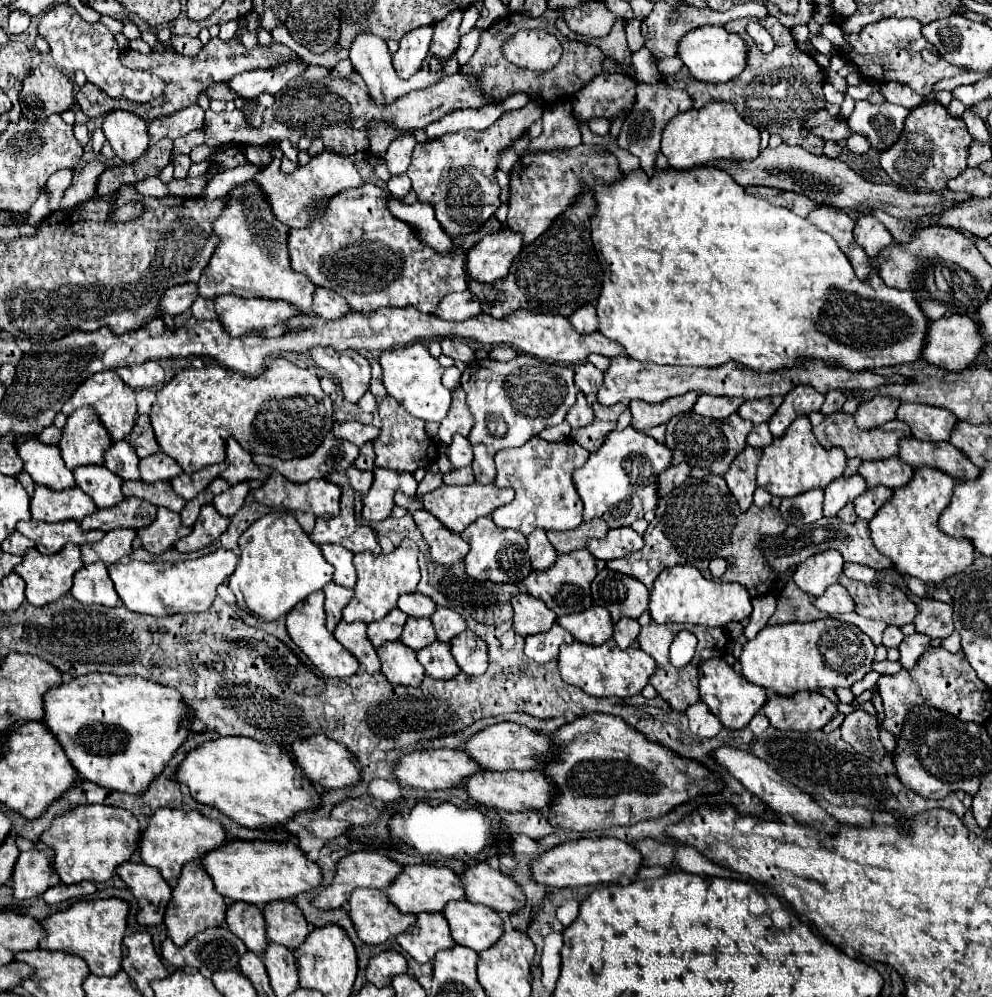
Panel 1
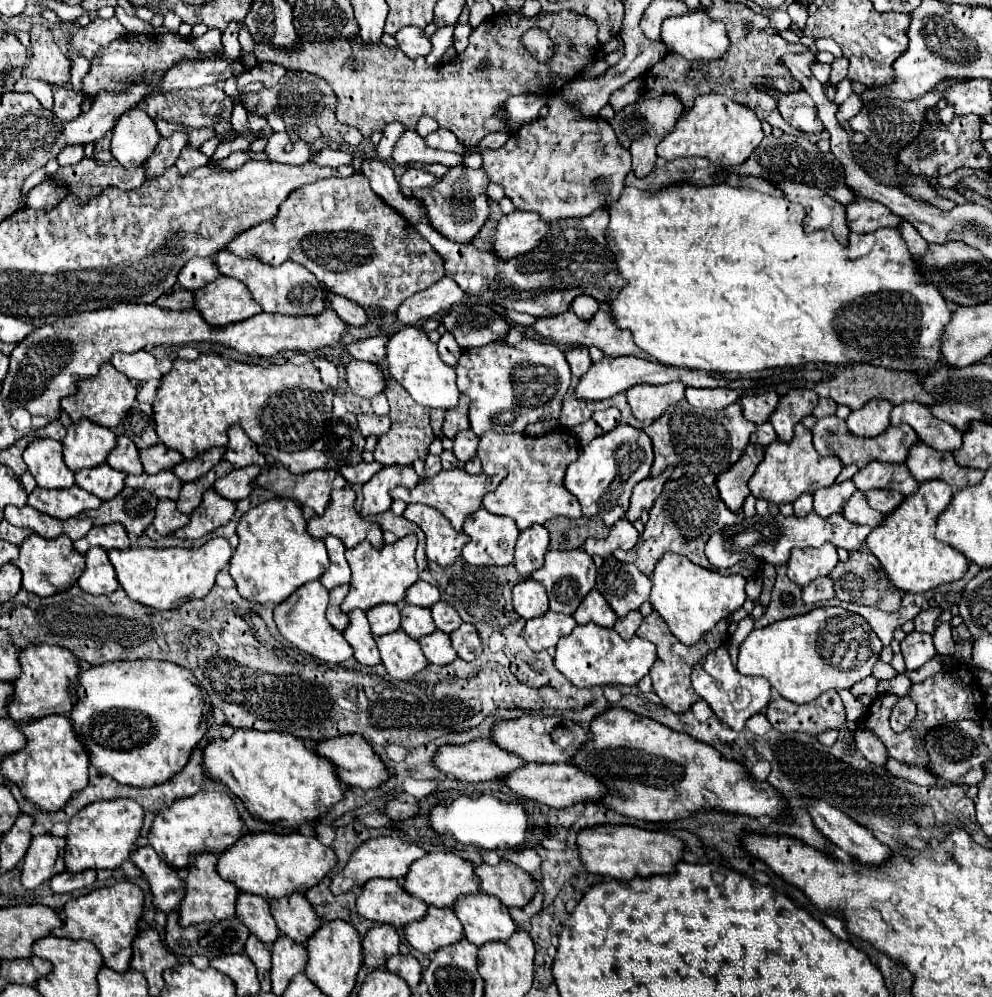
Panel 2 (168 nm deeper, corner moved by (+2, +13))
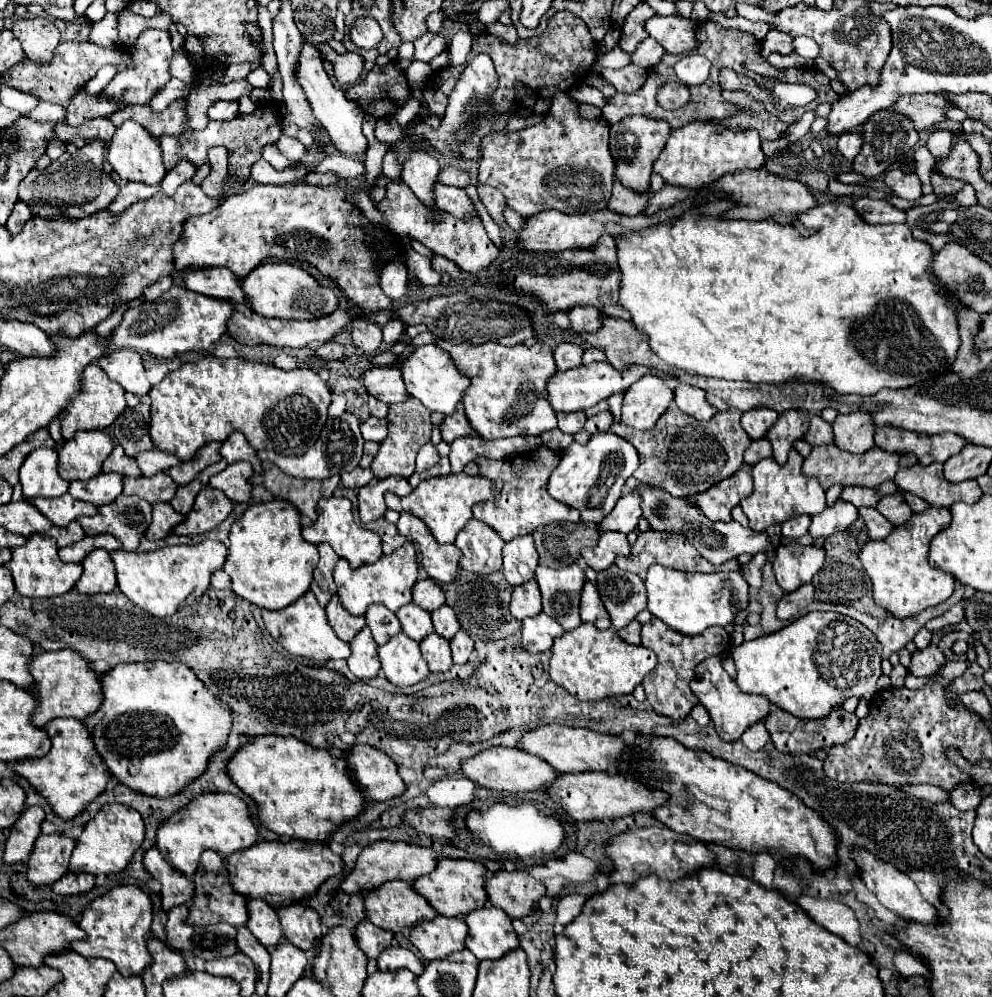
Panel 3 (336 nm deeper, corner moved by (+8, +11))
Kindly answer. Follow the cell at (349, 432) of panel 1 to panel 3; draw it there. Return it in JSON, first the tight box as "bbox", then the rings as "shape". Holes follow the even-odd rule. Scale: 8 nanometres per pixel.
{"bbox":[361,416,387,442],"shape":[[[369,416],[365,422],[361,422],[361,434],[365,440],[383,442],[387,438],[387,418]]]}

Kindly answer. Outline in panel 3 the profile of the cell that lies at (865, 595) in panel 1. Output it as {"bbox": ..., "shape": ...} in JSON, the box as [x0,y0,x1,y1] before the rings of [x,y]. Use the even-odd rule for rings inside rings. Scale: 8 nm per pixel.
{"bbox":[811,530,889,618],"shape":[[[847,530],[833,534],[831,538],[825,540],[823,550],[825,550],[825,564],[819,570],[819,574],[815,574],[815,578],[811,580],[811,584],[815,586],[815,600],[851,606],[851,608],[855,608],[859,612],[867,612],[875,618],[887,618],[889,614],[873,602],[871,580],[867,578],[867,572],[863,570],[863,564],[859,562],[857,536],[849,536]]]}

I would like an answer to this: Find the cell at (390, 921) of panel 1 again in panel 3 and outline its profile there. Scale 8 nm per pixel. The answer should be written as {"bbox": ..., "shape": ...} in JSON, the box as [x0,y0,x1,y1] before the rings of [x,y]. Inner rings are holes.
{"bbox":[365,880,437,934],"shape":[[[391,880],[371,890],[365,898],[365,910],[375,926],[395,934],[437,916],[429,902],[417,894],[413,884],[403,880]]]}

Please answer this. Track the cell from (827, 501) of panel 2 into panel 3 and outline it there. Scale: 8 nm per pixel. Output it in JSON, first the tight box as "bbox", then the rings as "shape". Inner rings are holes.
{"bbox":[809,500,857,540],"shape":[[[837,500],[835,506],[827,506],[821,514],[815,514],[815,518],[811,516],[809,534],[815,540],[829,538],[835,532],[847,530],[855,520],[857,520],[857,508],[843,500]]]}

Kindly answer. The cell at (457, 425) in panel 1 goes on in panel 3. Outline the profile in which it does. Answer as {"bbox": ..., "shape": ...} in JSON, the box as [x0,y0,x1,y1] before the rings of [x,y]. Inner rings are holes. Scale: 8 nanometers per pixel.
{"bbox":[441,402,479,444],"shape":[[[459,402],[459,406],[457,406],[457,412],[455,414],[451,414],[451,416],[447,416],[445,420],[443,420],[443,424],[441,424],[441,434],[443,434],[443,440],[447,442],[447,444],[451,444],[455,438],[459,438],[459,436],[479,436],[473,428],[471,428],[471,424],[467,422],[467,416],[465,416],[465,410],[463,410],[463,404]]]}

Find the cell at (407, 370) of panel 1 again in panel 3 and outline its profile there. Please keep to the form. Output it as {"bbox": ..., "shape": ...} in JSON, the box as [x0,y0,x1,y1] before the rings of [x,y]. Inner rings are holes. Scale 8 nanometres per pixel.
{"bbox":[401,344,471,416],"shape":[[[435,344],[415,348],[415,352],[403,362],[401,372],[403,372],[407,392],[413,398],[417,398],[425,408],[435,410],[435,412],[443,412],[445,416],[455,412],[457,402],[463,398],[463,392],[471,384],[469,378],[457,370],[453,358],[443,348],[439,348]]]}

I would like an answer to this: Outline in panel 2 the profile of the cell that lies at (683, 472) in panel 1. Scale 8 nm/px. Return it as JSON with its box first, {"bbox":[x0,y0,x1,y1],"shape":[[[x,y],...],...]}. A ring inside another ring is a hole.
{"bbox":[625,468,675,520],"shape":[[[665,468],[665,474],[659,474],[657,478],[653,478],[653,476],[649,476],[649,478],[645,478],[645,480],[641,480],[641,484],[637,484],[637,488],[633,488],[633,496],[631,496],[631,508],[627,510],[627,514],[625,514],[625,518],[627,520],[637,520],[639,516],[641,516],[641,510],[643,508],[651,508],[653,506],[653,502],[655,502],[655,498],[661,494],[661,488],[663,488],[663,484],[669,480],[669,476],[673,474],[673,470],[675,468]]]}

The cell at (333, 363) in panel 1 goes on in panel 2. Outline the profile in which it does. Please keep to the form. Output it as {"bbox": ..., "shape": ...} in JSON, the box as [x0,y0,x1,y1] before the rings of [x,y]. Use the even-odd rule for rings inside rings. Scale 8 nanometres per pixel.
{"bbox":[345,358,385,398],"shape":[[[351,358],[345,366],[345,372],[347,372],[347,384],[353,394],[361,398],[373,398],[375,394],[383,392],[385,376],[375,364]]]}

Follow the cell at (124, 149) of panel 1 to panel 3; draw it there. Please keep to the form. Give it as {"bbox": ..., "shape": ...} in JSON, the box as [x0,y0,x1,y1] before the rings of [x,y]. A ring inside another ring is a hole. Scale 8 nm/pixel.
{"bbox":[107,120,165,184],"shape":[[[127,120],[123,122],[111,144],[109,144],[109,152],[107,152],[107,160],[109,164],[113,166],[113,170],[119,174],[121,180],[127,180],[127,182],[143,182],[143,184],[159,184],[165,176],[165,166],[163,166],[163,158],[161,158],[161,148],[159,148],[159,142],[145,130],[141,128],[139,124]]]}

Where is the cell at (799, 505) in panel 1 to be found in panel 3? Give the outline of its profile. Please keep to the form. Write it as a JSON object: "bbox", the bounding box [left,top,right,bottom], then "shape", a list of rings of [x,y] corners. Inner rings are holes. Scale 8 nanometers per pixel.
{"bbox":[781,516,811,540],"shape":[[[793,516],[791,520],[783,522],[781,526],[781,536],[789,538],[789,540],[799,540],[803,534],[807,534],[811,524],[809,516]]]}

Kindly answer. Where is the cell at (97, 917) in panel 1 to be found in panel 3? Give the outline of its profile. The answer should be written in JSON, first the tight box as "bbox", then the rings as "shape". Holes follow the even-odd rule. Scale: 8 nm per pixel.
{"bbox":[71,884,153,976],"shape":[[[133,884],[115,886],[113,890],[95,898],[91,904],[85,906],[79,926],[87,932],[87,938],[75,942],[71,948],[85,958],[99,956],[111,960],[117,966],[119,974],[123,976],[143,974],[143,970],[153,962],[147,950],[147,938],[151,936],[151,922],[153,922],[153,904],[149,894]]]}

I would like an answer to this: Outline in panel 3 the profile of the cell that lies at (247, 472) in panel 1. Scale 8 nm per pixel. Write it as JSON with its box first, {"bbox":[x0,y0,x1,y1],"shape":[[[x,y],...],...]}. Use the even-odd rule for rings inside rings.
{"bbox":[221,432,261,472],"shape":[[[233,432],[221,446],[221,456],[227,462],[237,462],[237,460],[245,460],[253,466],[255,472],[261,472],[261,460],[257,458],[257,452],[253,450],[253,446],[247,442],[247,438],[241,432]]]}

